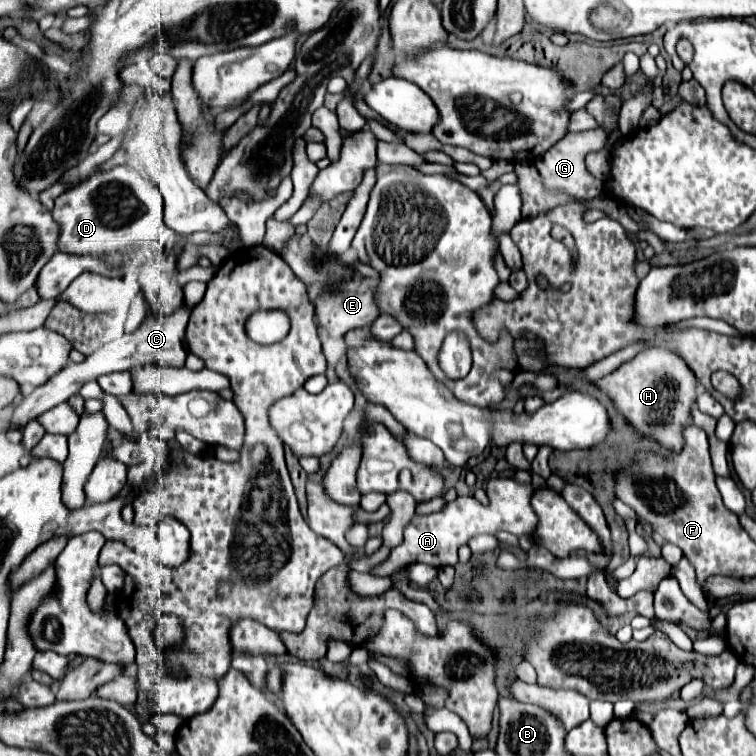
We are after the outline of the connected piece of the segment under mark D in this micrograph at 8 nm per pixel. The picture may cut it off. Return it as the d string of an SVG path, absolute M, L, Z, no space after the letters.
M121 165L95 173L81 185L55 199L53 219L61 225L59 251L77 255L105 255L127 251L143 241L161 241L163 245L169 245L173 243L173 229L165 225L163 211L165 203L159 187L135 169Z

